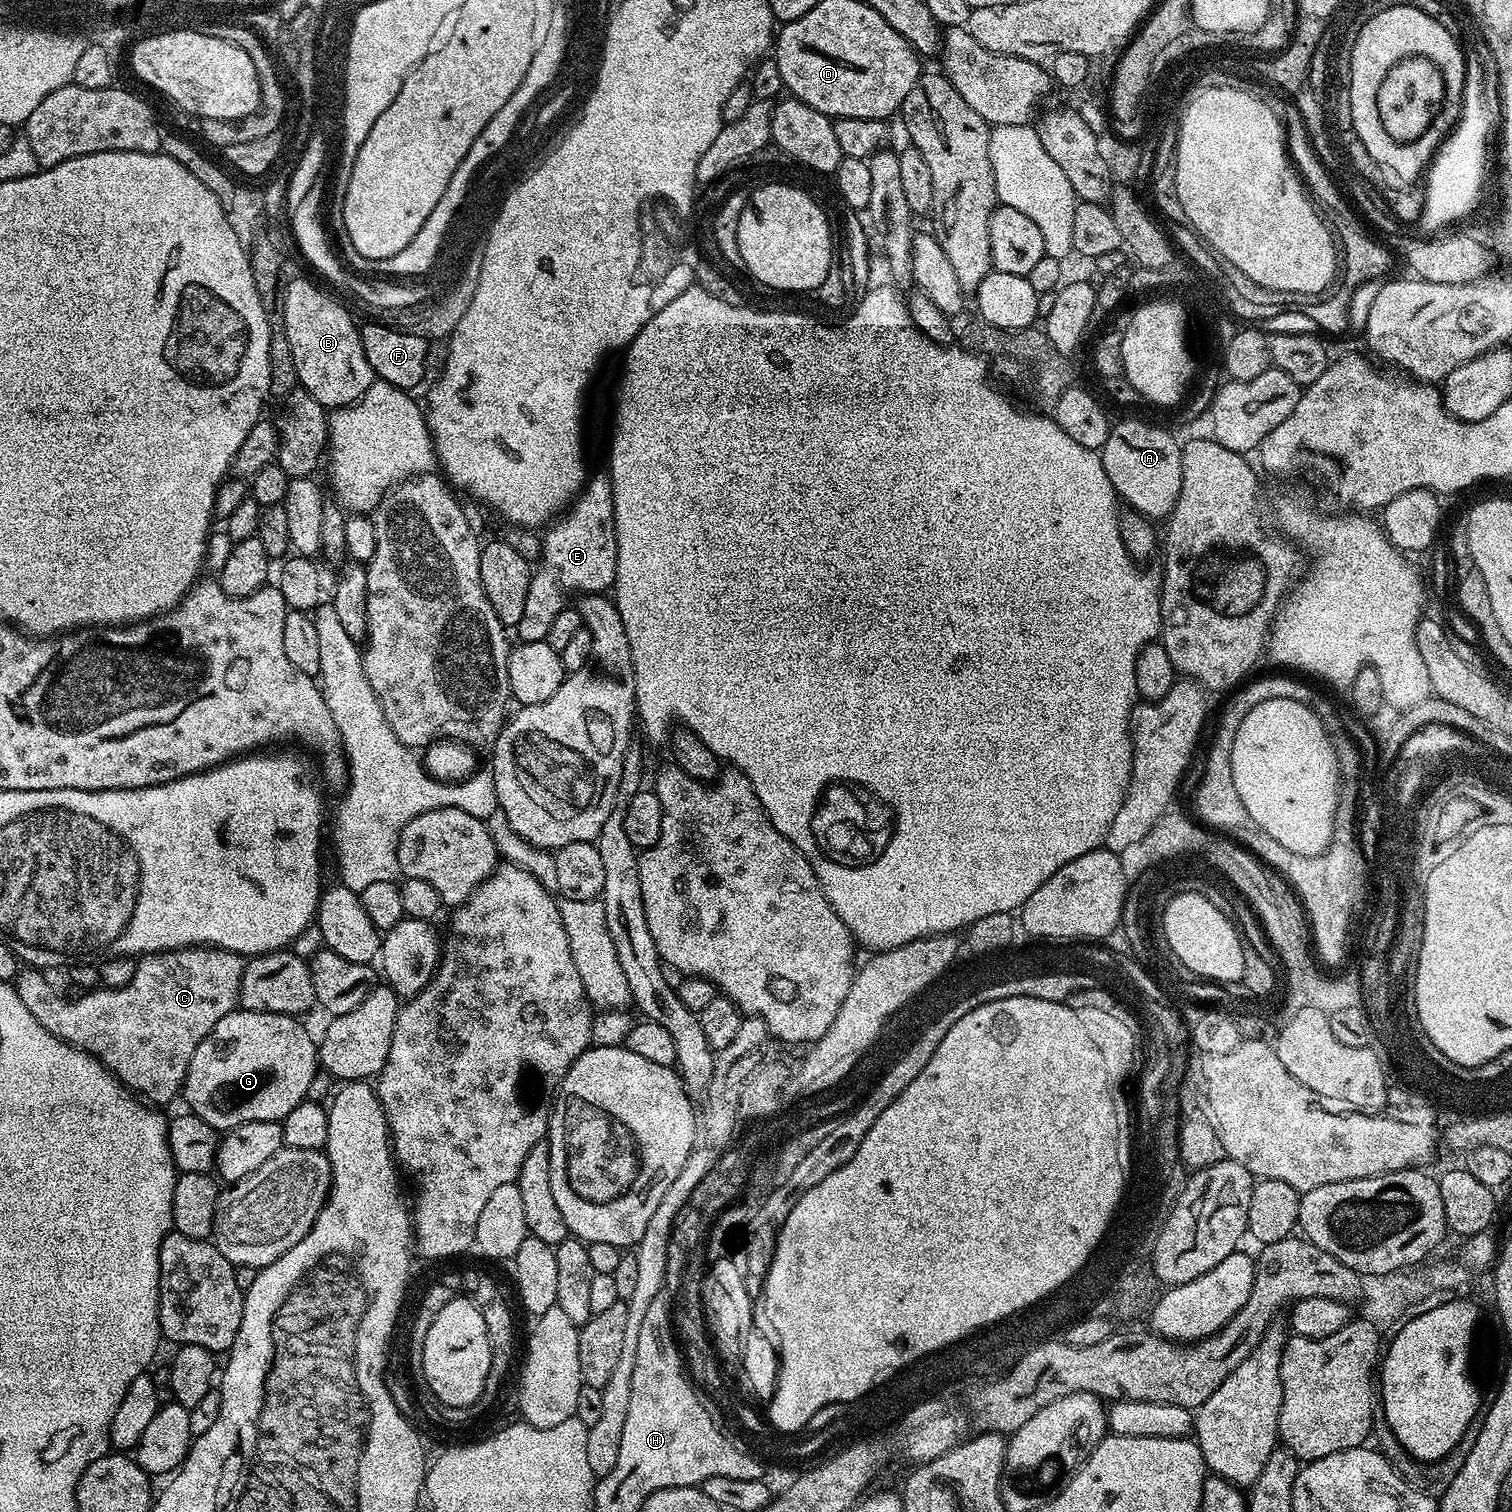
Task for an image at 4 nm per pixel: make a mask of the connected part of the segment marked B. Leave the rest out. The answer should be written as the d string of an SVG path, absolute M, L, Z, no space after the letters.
M295 278L289 282L287 290L284 294L285 300L285 332L290 340L291 353L294 356L294 366L297 367L297 378L299 380L299 387L303 391L308 392L315 398L323 408L335 410L337 408L344 408L347 404L353 404L356 400L362 398L362 394L366 394L366 390L370 390L374 379L374 373L370 362L366 362L366 350L362 350L362 338L360 337L360 330L357 321L352 321L352 316L335 300L332 296L327 296L322 289L316 284L311 284L308 280L302 278Z

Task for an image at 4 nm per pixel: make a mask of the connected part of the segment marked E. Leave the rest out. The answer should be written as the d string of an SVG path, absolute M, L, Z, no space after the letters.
M606 474L589 475L584 487L580 489L580 495L543 532L539 560L532 573L530 590L526 594L526 607L514 629L515 635L520 635L519 639L523 642L538 642L546 638L550 622L554 622L557 614L566 607L567 600L564 599L568 592L564 588L577 588L577 593L580 594L604 594L615 585L618 546L614 526L612 479Z

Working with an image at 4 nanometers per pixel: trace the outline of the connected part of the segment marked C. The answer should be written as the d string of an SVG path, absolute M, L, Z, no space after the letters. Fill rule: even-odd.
M193 946L141 956L136 960L134 978L130 978L126 986L100 986L80 994L82 996L77 1000L59 996L44 977L47 975L40 970L21 971L14 981L14 987L26 1010L30 1010L30 1014L34 1014L34 1018L50 1030L50 1034L101 1060L116 1079L149 1105L164 1106L160 1104L168 1104L183 1093L188 1063L190 1058L194 1058L194 1050L198 1050L200 1043L212 1033L212 1027L222 1022L226 1014L237 1011L245 963L245 957L225 948Z

